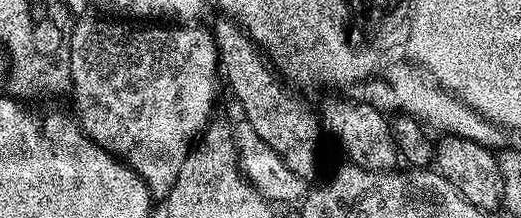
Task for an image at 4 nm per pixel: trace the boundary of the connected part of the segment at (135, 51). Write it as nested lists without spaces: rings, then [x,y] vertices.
[[[99,18],[103,20],[83,20],[74,25],[71,29],[71,82],[70,91],[75,91],[75,108],[77,119],[83,125],[83,130],[93,142],[97,142],[107,152],[118,156],[124,164],[127,164],[139,175],[147,184],[147,189],[152,197],[165,198],[177,182],[177,174],[181,174],[181,166],[185,158],[191,153],[196,140],[203,134],[203,129],[207,127],[212,119],[211,111],[215,108],[215,91],[221,85],[221,67],[218,46],[212,33],[205,27],[199,26],[135,26],[139,28],[130,28],[130,23],[116,22],[111,18]]]

